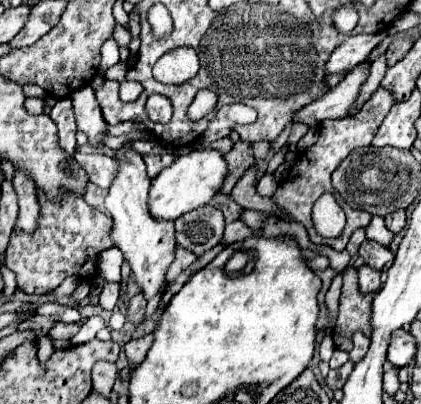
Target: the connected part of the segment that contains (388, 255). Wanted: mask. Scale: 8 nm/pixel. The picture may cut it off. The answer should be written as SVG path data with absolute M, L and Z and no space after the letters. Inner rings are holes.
M365 240L359 248L359 256L375 270L381 270L387 262L391 262L395 258L395 254L389 246L383 246L375 240Z

